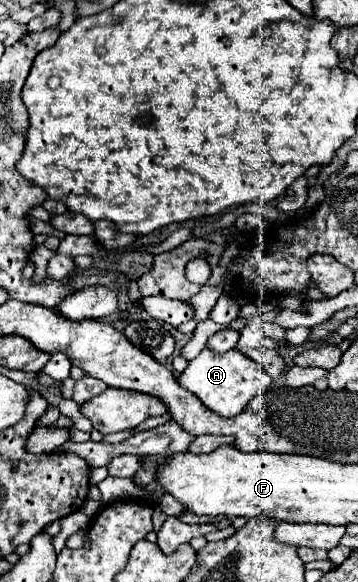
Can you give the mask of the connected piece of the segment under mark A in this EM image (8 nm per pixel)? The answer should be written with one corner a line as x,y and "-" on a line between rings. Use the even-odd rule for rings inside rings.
204,348
194,360
190,360
188,368
180,374
178,382
192,394
196,394
206,408
224,418
232,418
244,410
246,402
252,396
262,394
270,386
272,378
268,376
268,372
264,372
264,368
256,360
244,356
236,349
228,350
224,354
214,354

